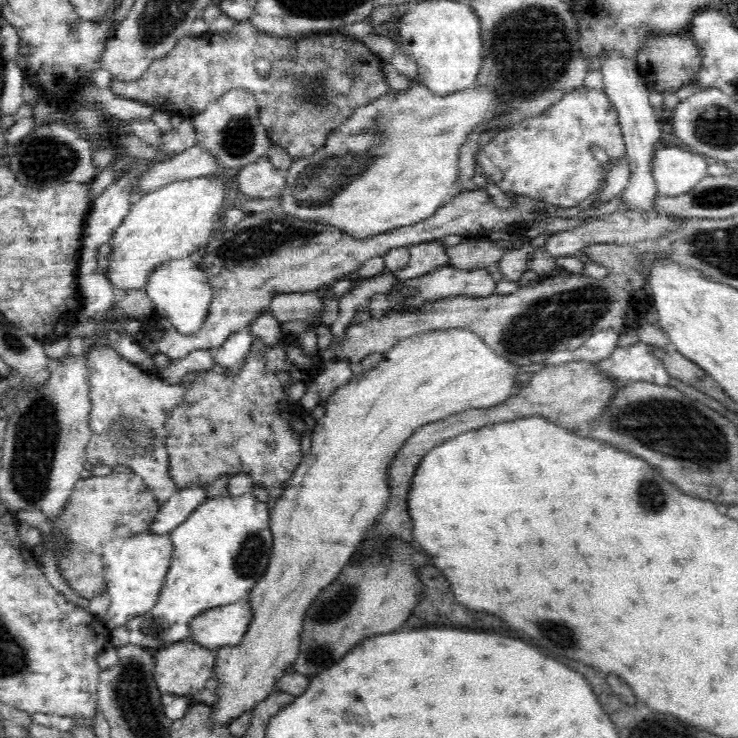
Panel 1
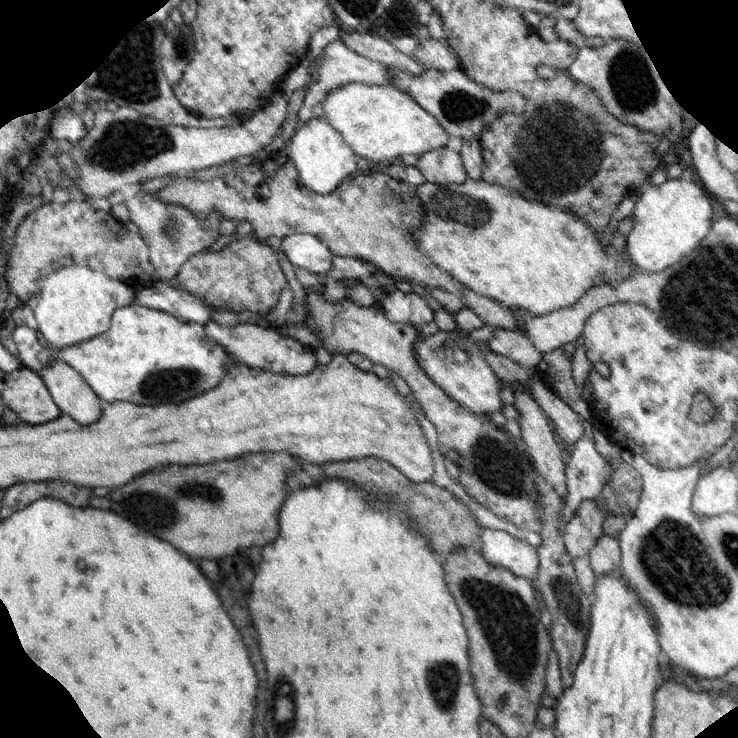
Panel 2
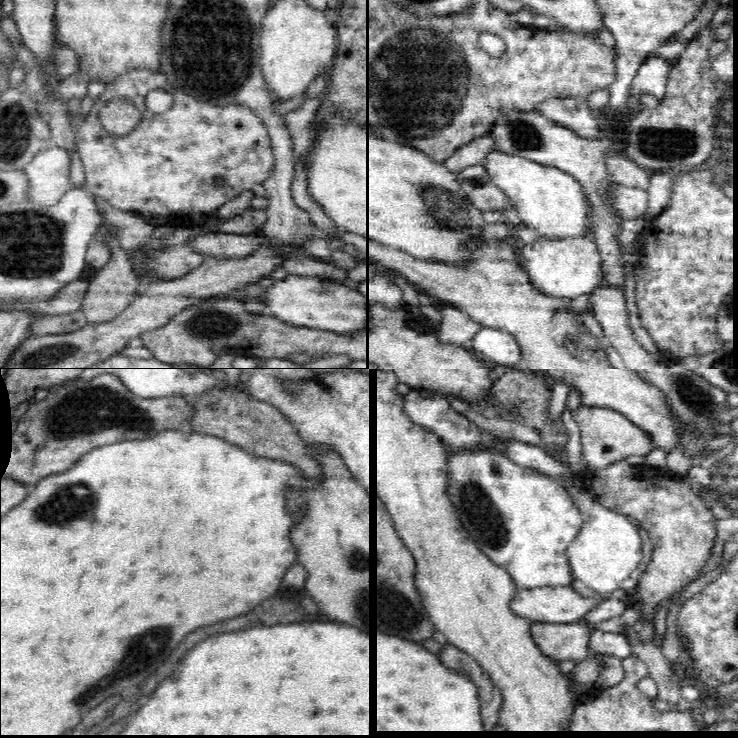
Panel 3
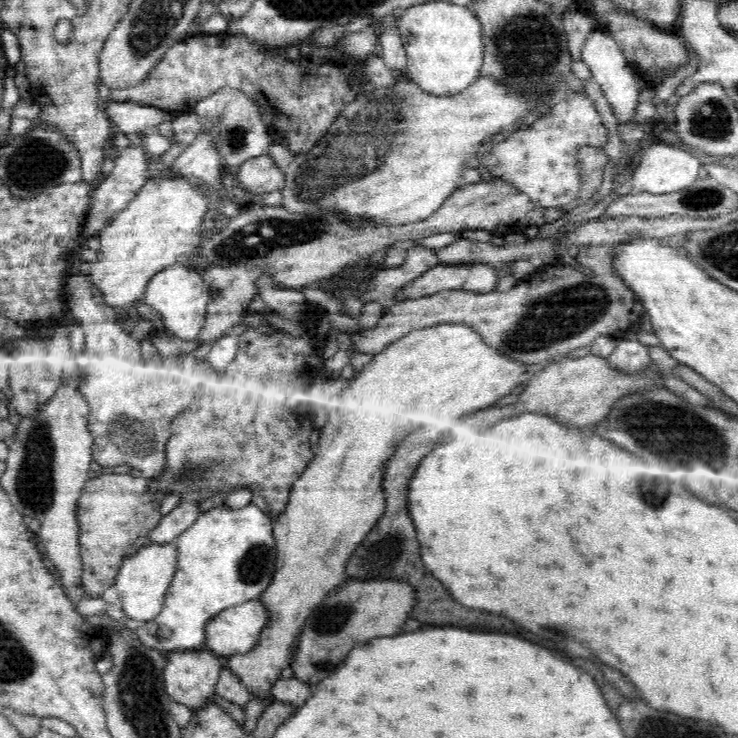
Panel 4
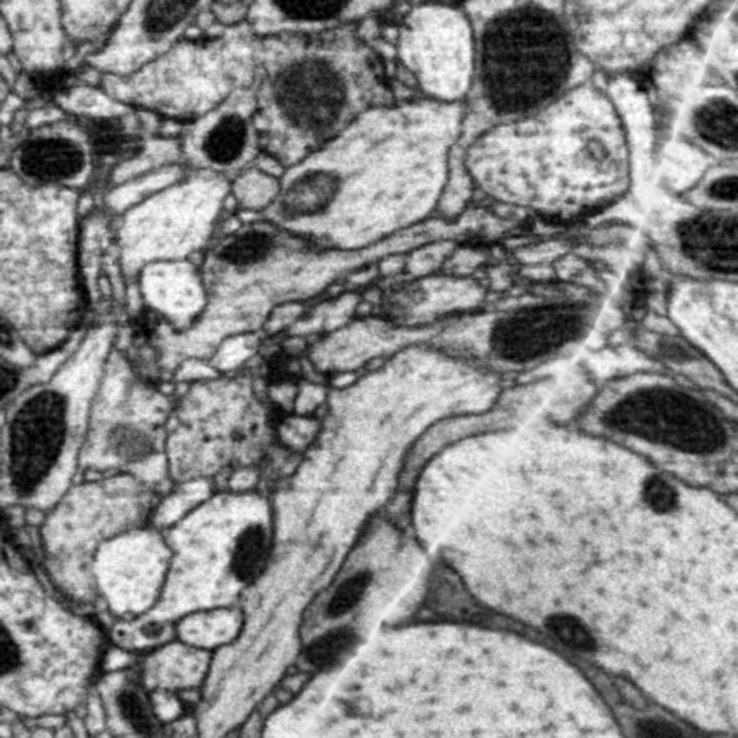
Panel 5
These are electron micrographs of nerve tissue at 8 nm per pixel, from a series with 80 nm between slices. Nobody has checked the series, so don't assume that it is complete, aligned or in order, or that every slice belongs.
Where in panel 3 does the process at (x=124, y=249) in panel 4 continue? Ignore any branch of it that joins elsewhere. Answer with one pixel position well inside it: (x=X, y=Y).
(x=553, y=203)

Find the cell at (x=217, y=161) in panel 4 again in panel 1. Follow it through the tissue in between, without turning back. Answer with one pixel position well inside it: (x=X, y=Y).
(x=197, y=162)

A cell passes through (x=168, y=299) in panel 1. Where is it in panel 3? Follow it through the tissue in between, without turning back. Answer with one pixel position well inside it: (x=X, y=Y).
(x=569, y=266)

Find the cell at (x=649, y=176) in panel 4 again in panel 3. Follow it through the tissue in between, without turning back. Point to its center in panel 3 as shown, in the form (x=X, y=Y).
(x=48, y=174)

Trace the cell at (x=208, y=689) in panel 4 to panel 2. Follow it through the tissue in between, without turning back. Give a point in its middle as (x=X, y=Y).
(x=24, y=392)

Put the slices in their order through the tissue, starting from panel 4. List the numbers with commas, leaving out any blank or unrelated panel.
4, 1, 5, 2, 3

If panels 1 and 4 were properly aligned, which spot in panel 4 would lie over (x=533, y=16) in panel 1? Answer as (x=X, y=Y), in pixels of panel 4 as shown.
(x=527, y=15)

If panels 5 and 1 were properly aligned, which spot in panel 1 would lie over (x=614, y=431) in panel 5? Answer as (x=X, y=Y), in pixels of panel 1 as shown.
(x=611, y=437)

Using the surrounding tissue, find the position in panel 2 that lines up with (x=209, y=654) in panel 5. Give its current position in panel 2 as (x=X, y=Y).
(x=53, y=418)

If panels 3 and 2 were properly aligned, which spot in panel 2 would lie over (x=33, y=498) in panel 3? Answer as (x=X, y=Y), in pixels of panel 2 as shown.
(x=473, y=715)

